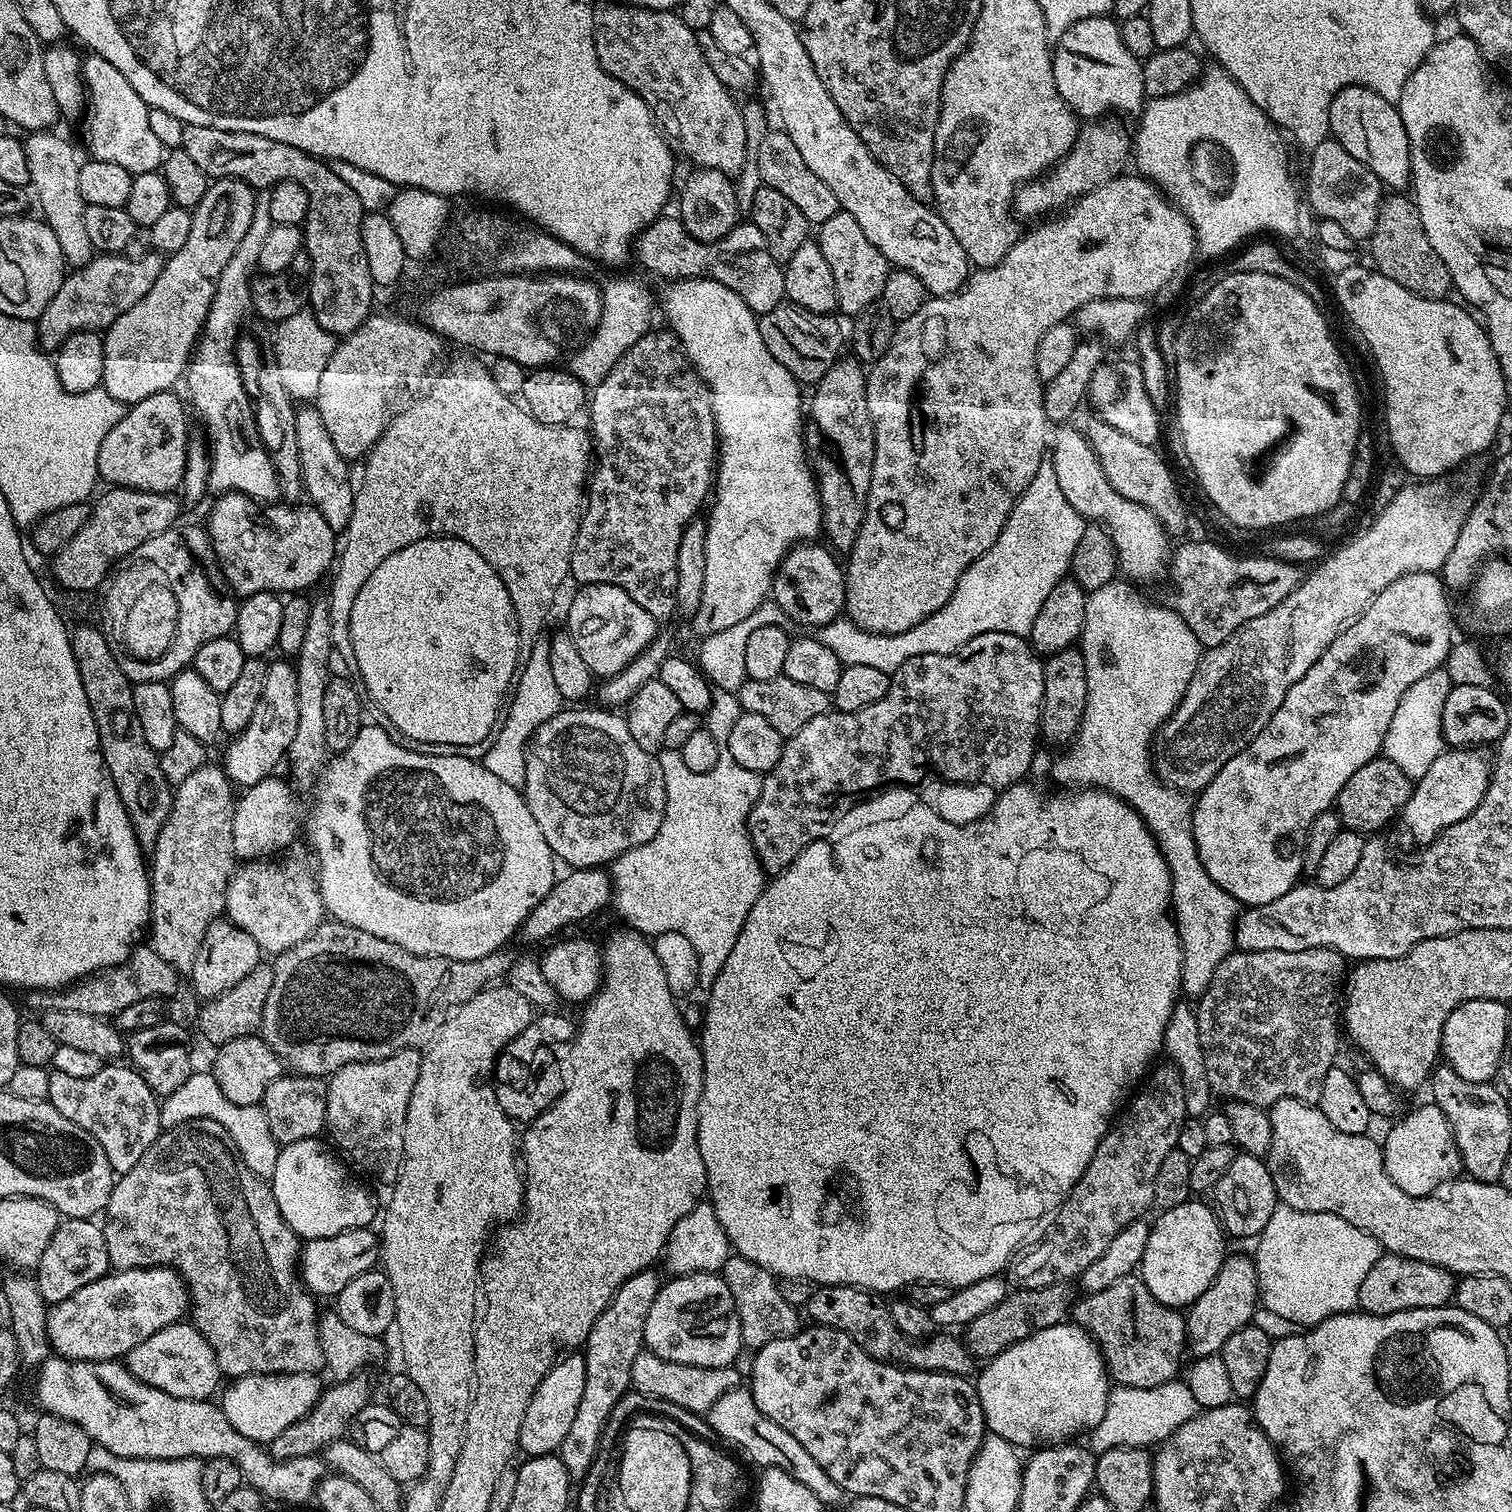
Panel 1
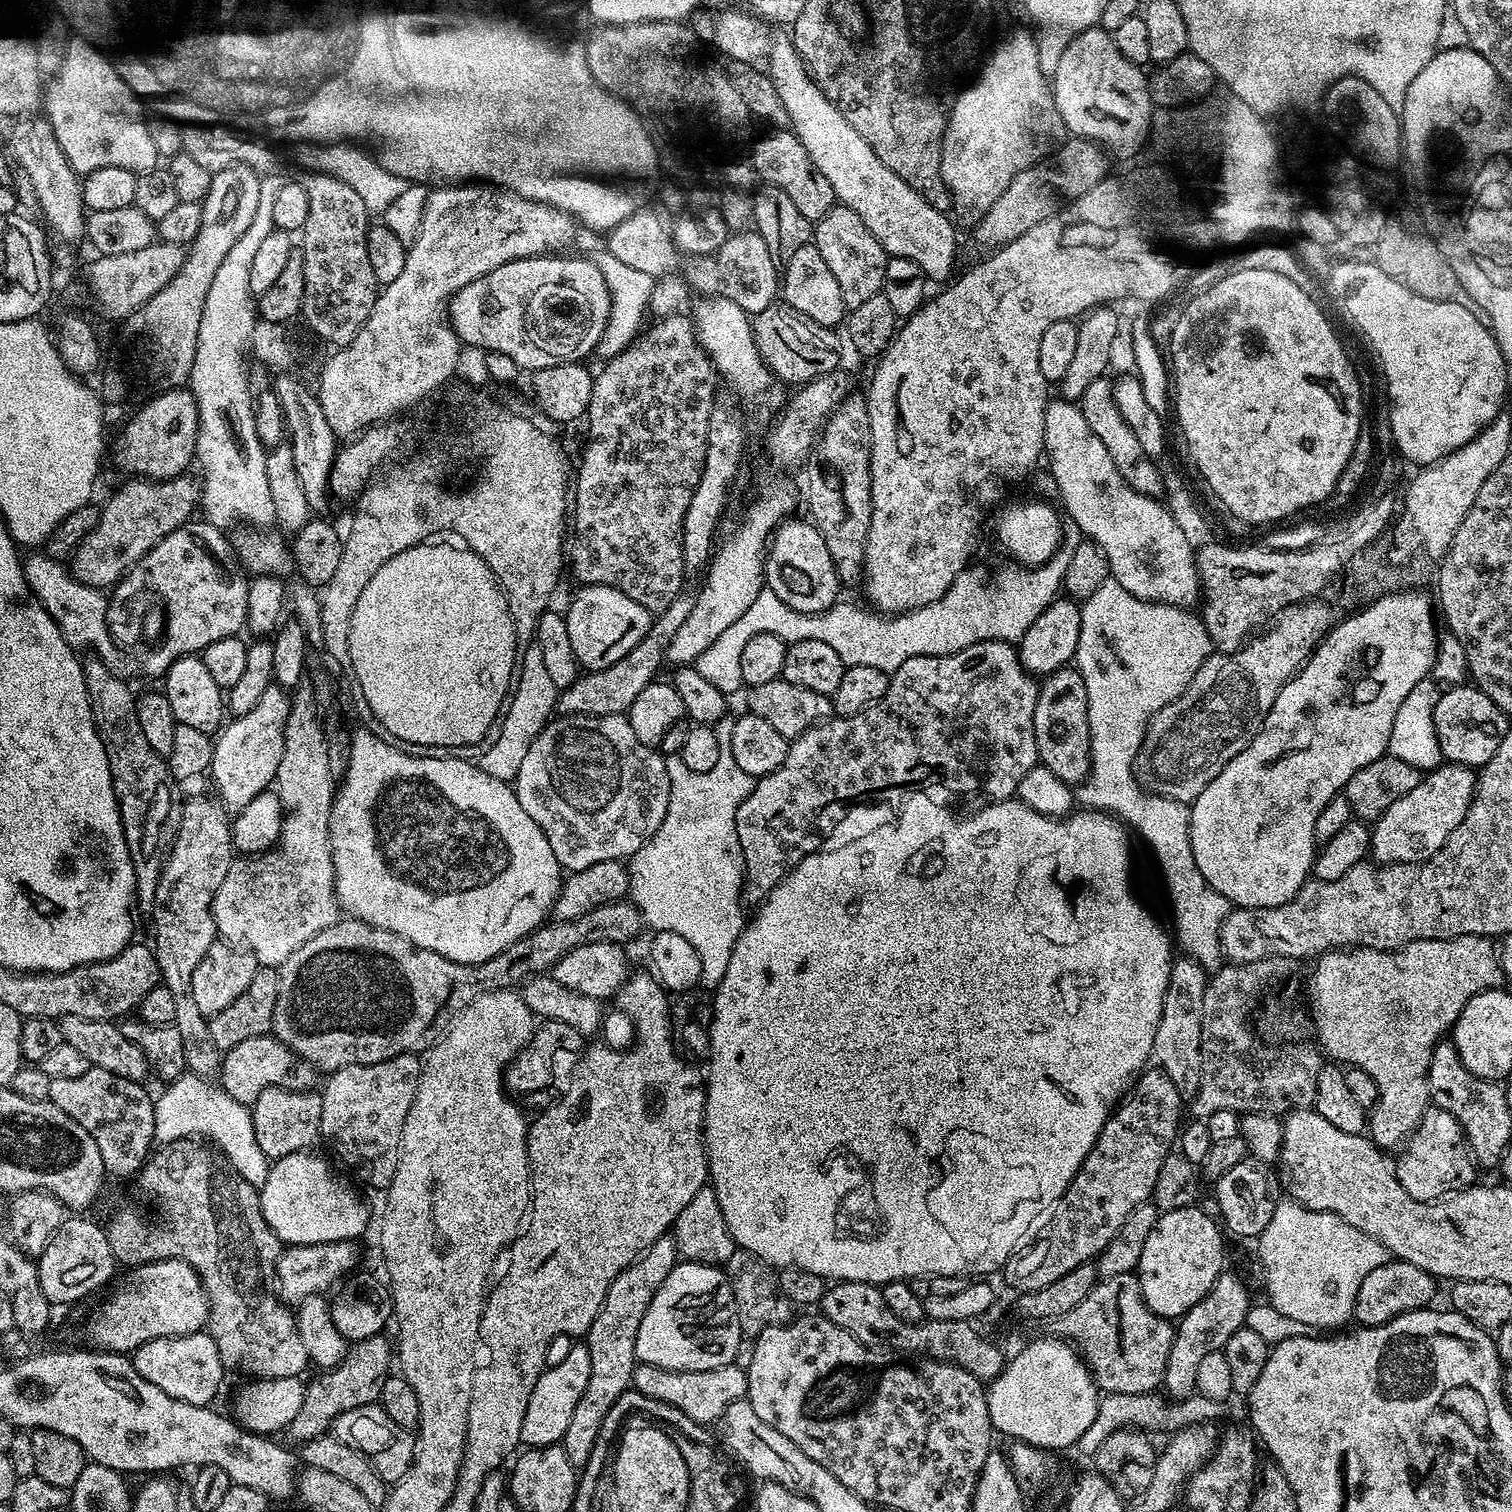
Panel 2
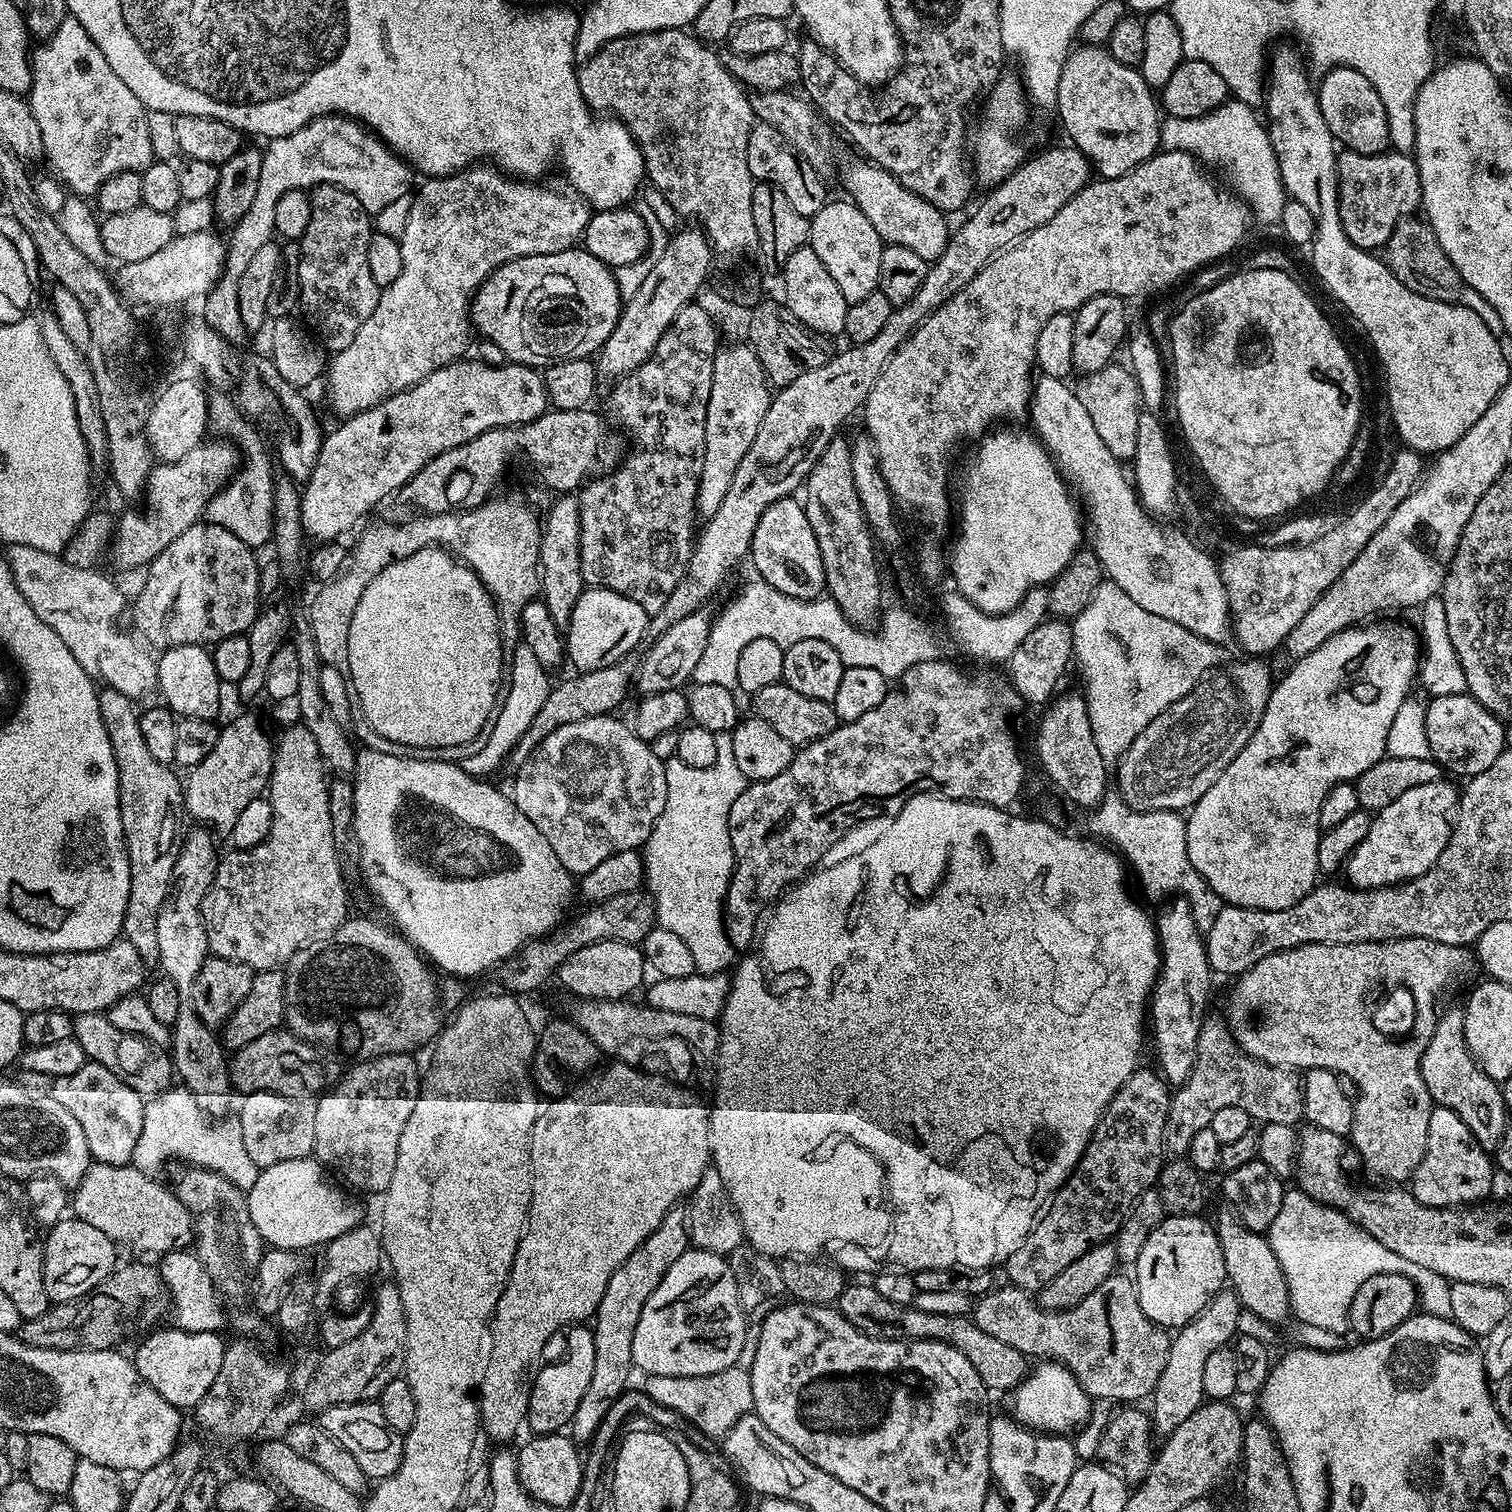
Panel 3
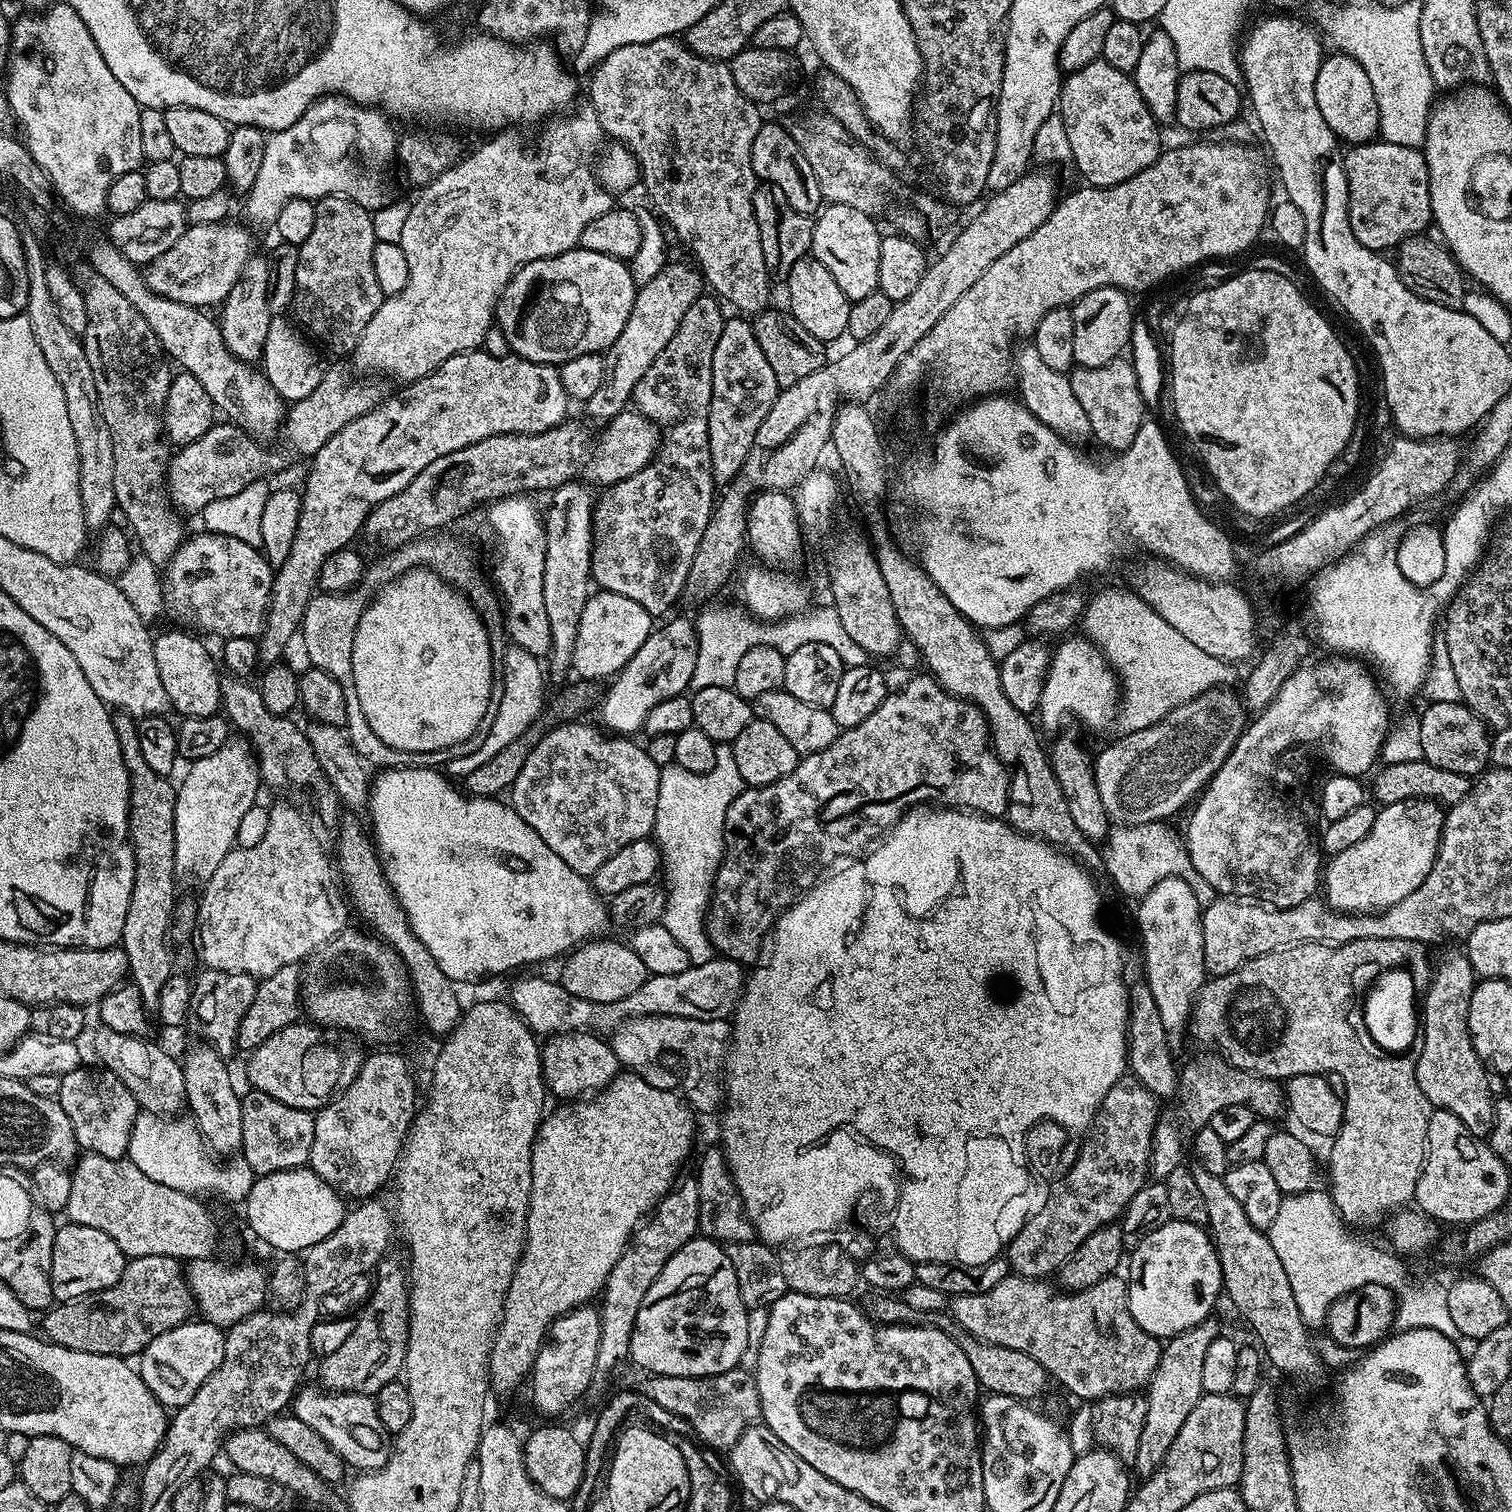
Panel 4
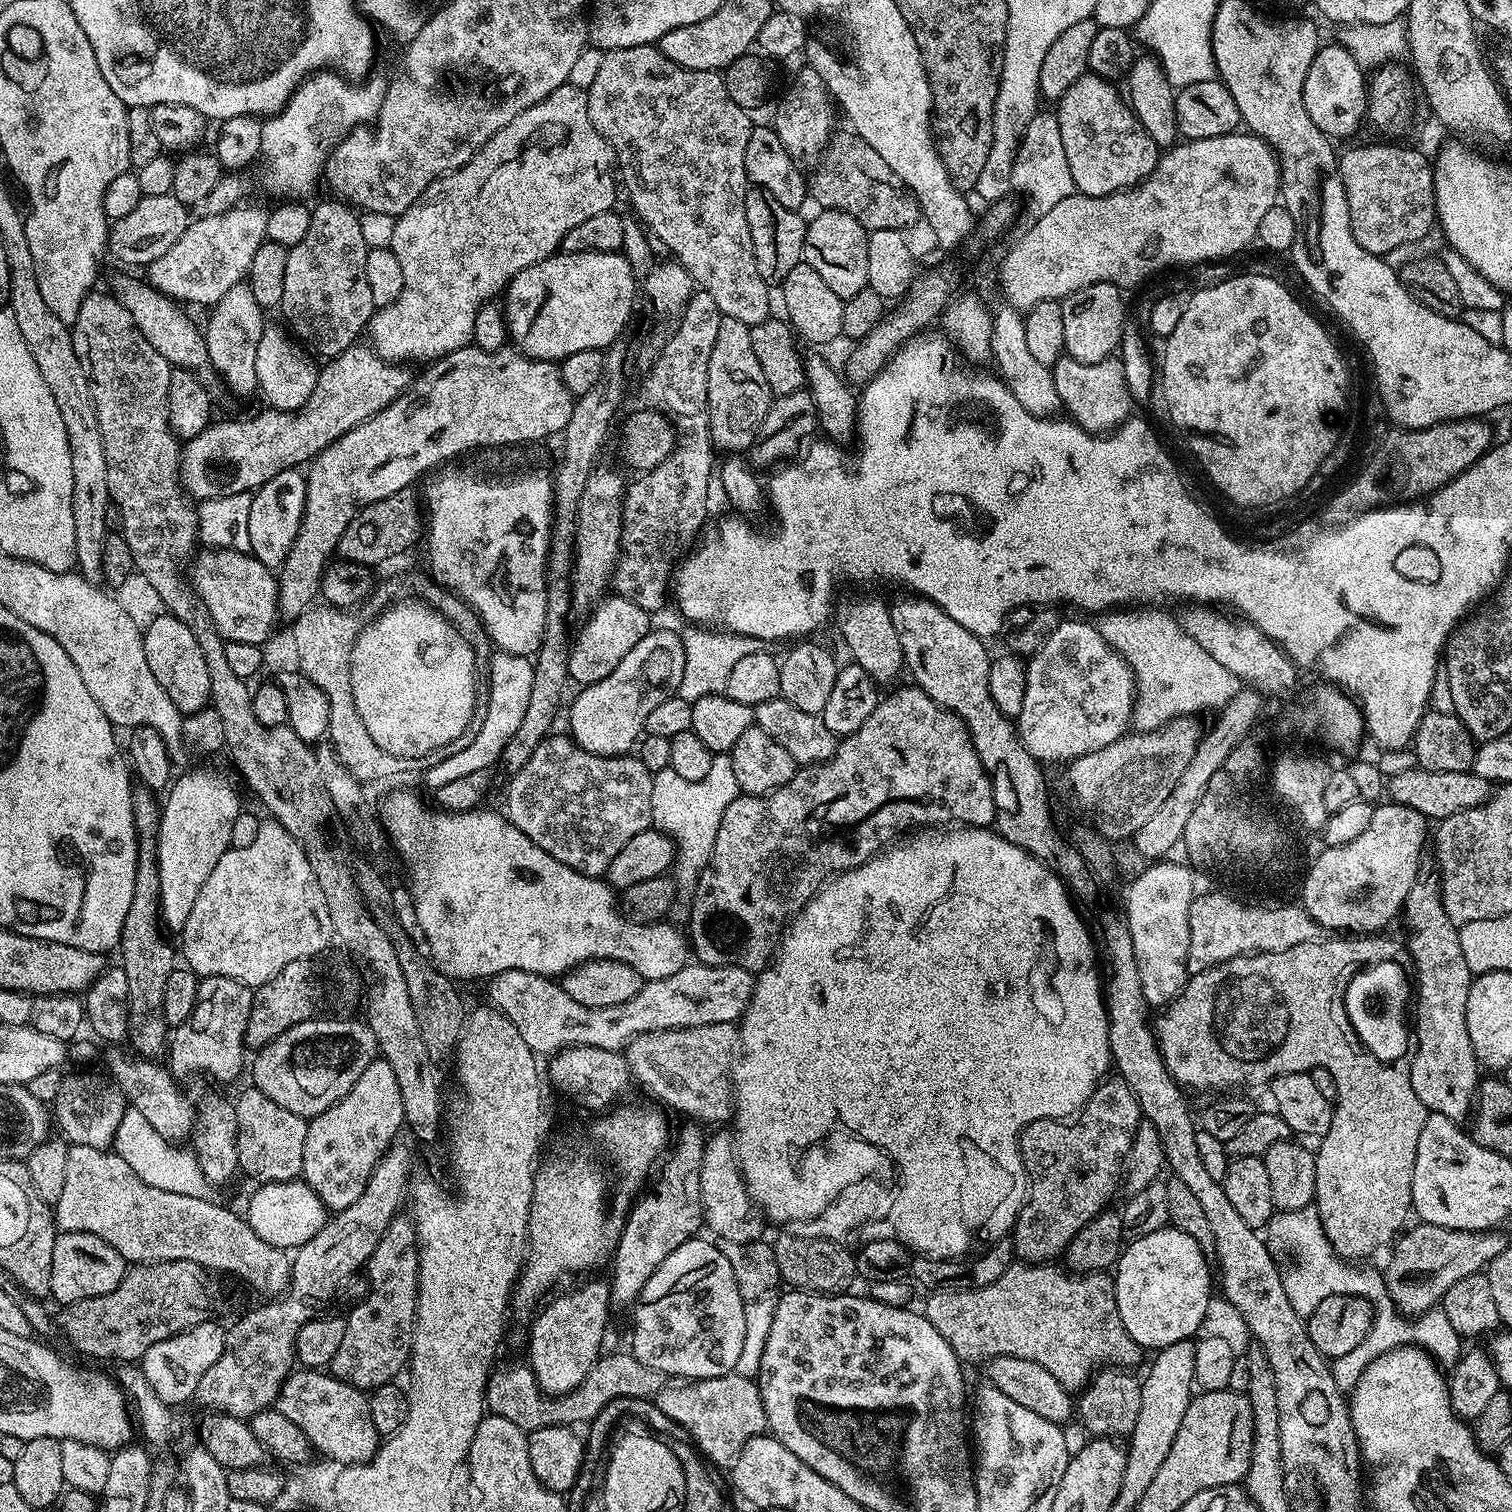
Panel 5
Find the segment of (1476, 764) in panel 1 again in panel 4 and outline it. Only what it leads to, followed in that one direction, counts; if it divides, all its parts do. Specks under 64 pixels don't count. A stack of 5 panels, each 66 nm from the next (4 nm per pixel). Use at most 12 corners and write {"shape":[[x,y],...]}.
{"shape":[[1383,805],[1370,834],[1327,861],[1336,912],[1375,914],[1436,861],[1445,809]]}

